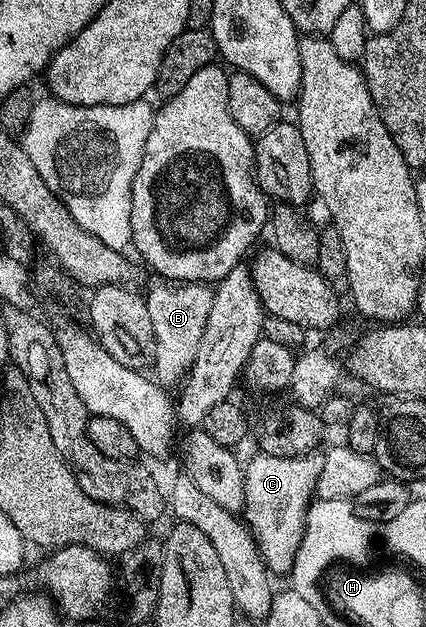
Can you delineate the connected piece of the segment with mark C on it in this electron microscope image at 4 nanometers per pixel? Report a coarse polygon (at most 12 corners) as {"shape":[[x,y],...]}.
{"shape":[[256,453],[241,514],[266,569],[288,575],[322,453]]}

